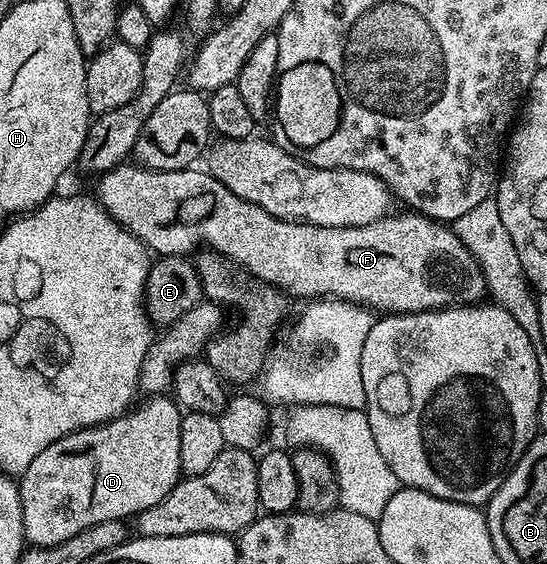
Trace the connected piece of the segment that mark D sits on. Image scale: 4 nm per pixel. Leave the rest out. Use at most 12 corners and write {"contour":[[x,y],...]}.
{"contour":[[169,397],[43,449],[25,538],[54,547],[182,478]]}

